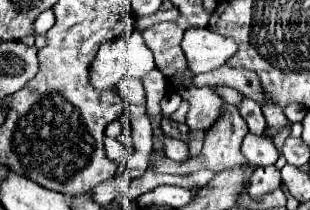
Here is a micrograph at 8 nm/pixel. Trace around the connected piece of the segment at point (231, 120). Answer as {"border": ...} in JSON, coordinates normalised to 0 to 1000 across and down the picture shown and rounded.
{"border":[[[729,490],[716,510],[716,548],[697,567],[697,586],[665,624],[665,662],[658,662],[658,700],[652,700],[652,729],[645,748],[616,752],[597,767],[568,776],[555,757],[510,757],[497,738],[484,738],[484,786],[497,795],[497,814],[510,824],[561,824],[561,833],[581,833],[581,824],[619,824],[619,814],[639,814],[639,805],[684,805],[690,824],[703,814],[723,814],[723,805],[742,805],[742,795],[761,795],[761,786],[787,786],[800,776],[787,757],[787,738],[774,729],[774,681],[787,662],[787,643],[800,633],[800,595],[787,576],[787,557],[768,538],[768,519],[742,490]]]}

